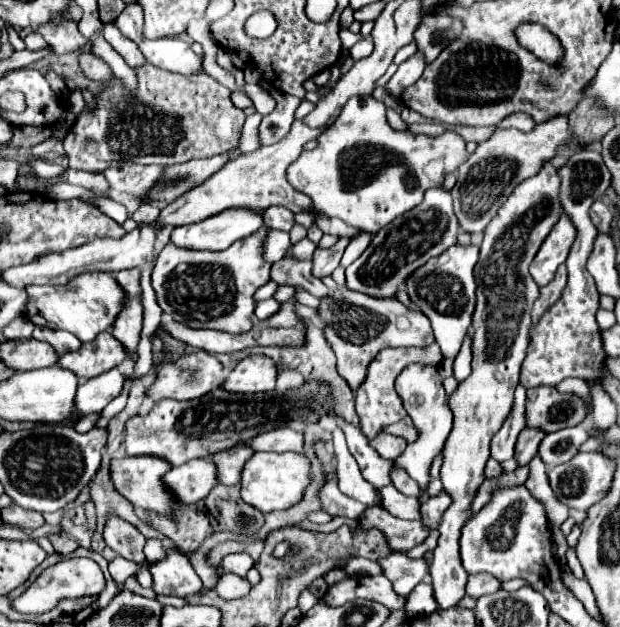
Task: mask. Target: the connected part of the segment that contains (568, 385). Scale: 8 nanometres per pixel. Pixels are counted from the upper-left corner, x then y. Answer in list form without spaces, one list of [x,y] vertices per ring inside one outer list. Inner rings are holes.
[[[577,377],[575,379],[565,379],[565,381],[561,381],[557,385],[557,389],[563,391],[563,393],[575,393],[575,395],[587,399],[589,401],[589,409],[591,409],[591,395],[589,395],[589,389],[587,389],[587,383],[585,381],[581,381]]]

